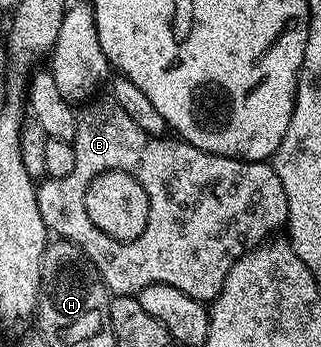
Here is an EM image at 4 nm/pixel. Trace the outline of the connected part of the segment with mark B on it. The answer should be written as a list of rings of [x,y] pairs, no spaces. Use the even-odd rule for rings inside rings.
[[[91,101],[76,114],[77,133],[75,134],[75,156],[73,157],[73,173],[69,173],[69,177],[61,177],[60,179],[44,178],[42,182],[36,186],[35,193],[37,195],[37,209],[41,209],[41,221],[45,221],[48,232],[52,236],[65,239],[71,242],[75,247],[82,251],[88,263],[95,268],[99,279],[107,286],[108,292],[112,296],[117,295],[134,295],[138,296],[139,292],[145,290],[149,285],[165,285],[173,289],[179,289],[181,293],[185,293],[189,297],[200,301],[210,301],[215,299],[221,293],[221,289],[225,285],[225,277],[229,273],[229,269],[233,269],[233,265],[242,258],[247,252],[252,251],[270,240],[275,230],[286,228],[287,226],[287,202],[285,201],[285,189],[281,185],[281,177],[277,177],[274,166],[270,162],[260,161],[258,163],[248,163],[246,159],[230,159],[224,155],[214,155],[213,153],[205,153],[201,149],[197,149],[192,143],[184,143],[178,137],[160,137],[145,133],[145,129],[138,127],[129,117],[129,113],[125,113],[125,109],[121,109],[114,101],[106,101],[107,103],[95,103]],[[113,171],[124,171],[129,173],[135,179],[135,182],[141,185],[143,194],[147,196],[147,223],[144,225],[139,236],[135,239],[127,239],[120,241],[116,236],[103,231],[91,219],[89,203],[85,196],[88,194],[89,188],[98,180],[100,175],[105,175]]]

